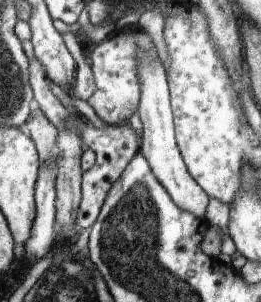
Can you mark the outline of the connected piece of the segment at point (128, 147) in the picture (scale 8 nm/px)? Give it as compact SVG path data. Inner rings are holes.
M66 109L58 110L58 116L52 116L51 123L57 130L68 128L72 132L78 132L82 142L96 154L94 166L82 175L82 200L80 201L78 216L76 216L78 230L90 228L100 214L102 204L104 204L110 187L120 174L124 172L130 159L138 152L140 147L138 145L138 135L130 123L118 124L118 126L104 125L103 128L97 129L91 122L88 122L83 117L75 116L72 112L67 112Z

